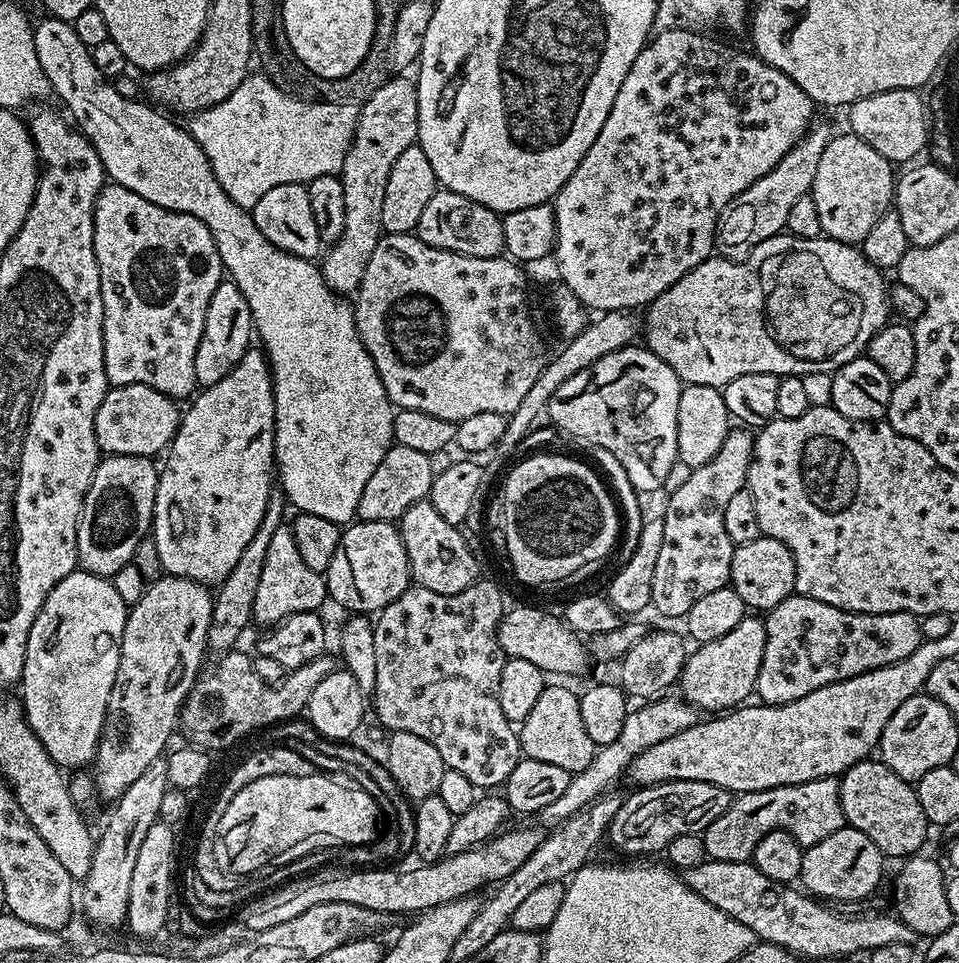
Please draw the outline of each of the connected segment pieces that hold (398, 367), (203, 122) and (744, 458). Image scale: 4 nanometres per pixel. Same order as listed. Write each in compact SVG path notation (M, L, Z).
M389 232L381 235L370 260L366 264L365 273L359 288L354 292L354 311L356 313L356 329L360 340L366 346L370 358L374 358L374 366L382 378L382 386L386 386L388 399L397 409L422 410L426 414L434 414L434 418L446 418L458 422L462 418L470 418L474 414L493 413L511 416L518 406L522 406L522 398L526 398L530 386L538 382L538 374L542 374L546 363L544 356L544 340L532 321L532 312L528 309L528 280L519 263L503 255L490 258L474 258L466 254L458 254L450 250L442 250L422 242L415 234L407 232Z
M249 74L222 102L203 108L191 117L190 131L206 154L222 190L238 206L251 209L274 186L308 185L319 176L334 176L343 170L343 160L351 148L360 109L356 104L323 104L320 100L299 100L283 92L272 80Z
M736 426L731 429L721 449L714 454L714 458L705 465L691 469L689 475L672 492L668 505L664 508L662 519L662 551L658 553L658 566L654 566L654 586L652 587L653 609L657 608L664 616L687 616L690 606L698 602L705 594L714 590L722 590L730 584L730 562L732 561L733 545L730 542L730 534L726 534L726 505L731 496L738 494L738 490L746 487L748 471L752 461L752 442L754 436L751 431Z

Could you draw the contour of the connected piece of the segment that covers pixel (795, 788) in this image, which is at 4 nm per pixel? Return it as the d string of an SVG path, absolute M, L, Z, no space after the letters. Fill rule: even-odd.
M834 776L770 790L742 792L733 799L725 812L718 814L718 818L714 818L714 822L704 828L704 855L718 862L751 861L754 846L758 846L761 838L774 830L789 832L805 849L822 842L822 838L830 838L830 834L845 827L845 824L840 801L840 781Z

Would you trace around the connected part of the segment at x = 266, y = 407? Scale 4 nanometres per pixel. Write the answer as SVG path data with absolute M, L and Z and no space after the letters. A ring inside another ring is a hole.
M249 347L244 357L238 362L238 366L234 366L234 370L230 370L230 374L222 378L222 382L207 385L192 402L189 408L183 409L176 436L168 445L166 455L163 457L164 464L162 460L162 467L159 469L158 494L154 502L150 539L158 546L160 567L167 575L181 576L199 584L216 586L226 578L226 574L230 574L230 570L234 570L238 558L242 555L242 550L246 550L250 538L254 538L254 530L258 530L258 522L262 522L262 513L266 511L266 498L274 487L274 390L272 389L272 371L268 369L267 356L259 347Z

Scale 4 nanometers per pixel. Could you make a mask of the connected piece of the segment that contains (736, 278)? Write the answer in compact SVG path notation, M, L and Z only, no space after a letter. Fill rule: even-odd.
M791 234L771 236L766 238L766 242L754 246L743 258L709 258L694 266L694 270L682 274L682 278L678 278L678 282L674 282L670 290L658 294L658 298L647 305L643 313L645 316L642 316L642 340L651 352L658 354L658 358L666 362L666 366L670 366L670 370L674 370L674 374L678 374L678 378L685 385L697 384L723 390L730 382L734 382L734 378L742 378L742 374L774 374L783 378L819 372L833 373L846 366L846 362L850 362L855 356L861 355L875 332L889 323L889 285L884 284L884 276L885 273L875 268L857 245L829 240L823 234L814 238L798 238Z

